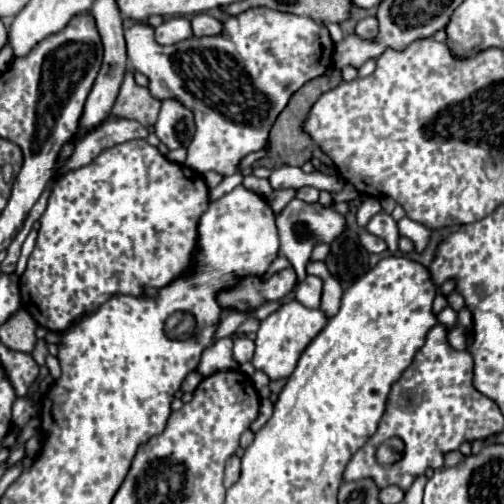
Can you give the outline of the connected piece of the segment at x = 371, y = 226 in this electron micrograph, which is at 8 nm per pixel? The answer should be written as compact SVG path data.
M385 212L375 214L375 216L369 220L369 224L365 226L365 230L367 230L369 234L373 234L373 236L383 238L383 240L389 244L389 251L391 253L395 253L399 249L397 222L395 222L395 220L393 220L389 214L385 214Z

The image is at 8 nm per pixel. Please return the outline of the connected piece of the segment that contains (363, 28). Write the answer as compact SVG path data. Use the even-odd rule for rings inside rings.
M367 16L363 20L357 22L355 34L359 34L361 38L373 38L377 34L377 18L375 16Z

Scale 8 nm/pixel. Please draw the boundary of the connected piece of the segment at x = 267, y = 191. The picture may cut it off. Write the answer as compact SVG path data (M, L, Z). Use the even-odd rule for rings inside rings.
M254 174L244 177L242 184L246 188L266 198L271 198L271 194L273 193L269 180L257 178Z

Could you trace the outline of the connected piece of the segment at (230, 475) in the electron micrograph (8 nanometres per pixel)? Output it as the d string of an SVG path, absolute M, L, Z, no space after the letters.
M231 456L225 466L225 486L233 486L239 480L239 458Z

